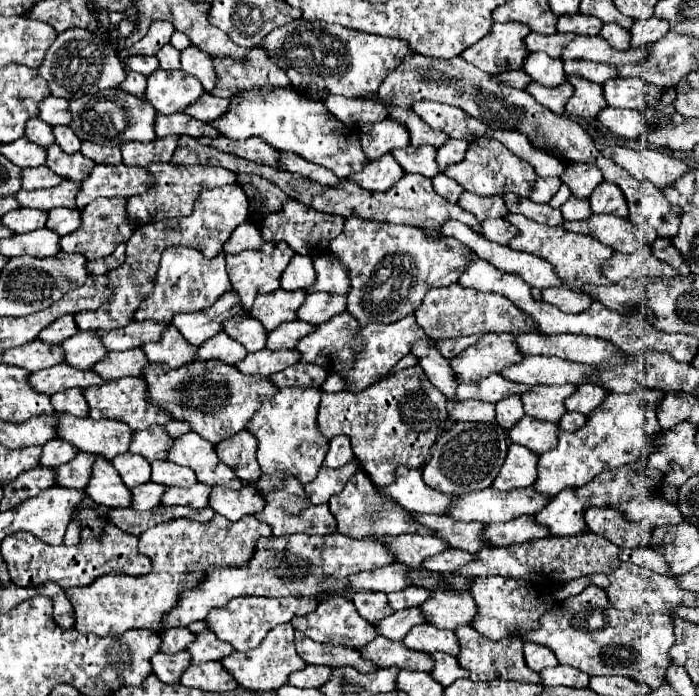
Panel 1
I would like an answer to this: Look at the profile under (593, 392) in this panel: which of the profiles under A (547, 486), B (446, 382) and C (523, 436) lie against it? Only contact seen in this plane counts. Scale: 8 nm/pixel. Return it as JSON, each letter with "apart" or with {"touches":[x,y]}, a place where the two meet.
{"A":{"touches":[599,404]},"B":"apart","C":"apart"}

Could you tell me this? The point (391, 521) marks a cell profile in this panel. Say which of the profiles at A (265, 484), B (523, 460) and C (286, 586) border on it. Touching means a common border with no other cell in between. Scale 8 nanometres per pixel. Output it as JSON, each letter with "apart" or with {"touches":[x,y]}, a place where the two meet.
{"A":{"touches":[333,516]},"B":"apart","C":{"touches":[350,536]}}

